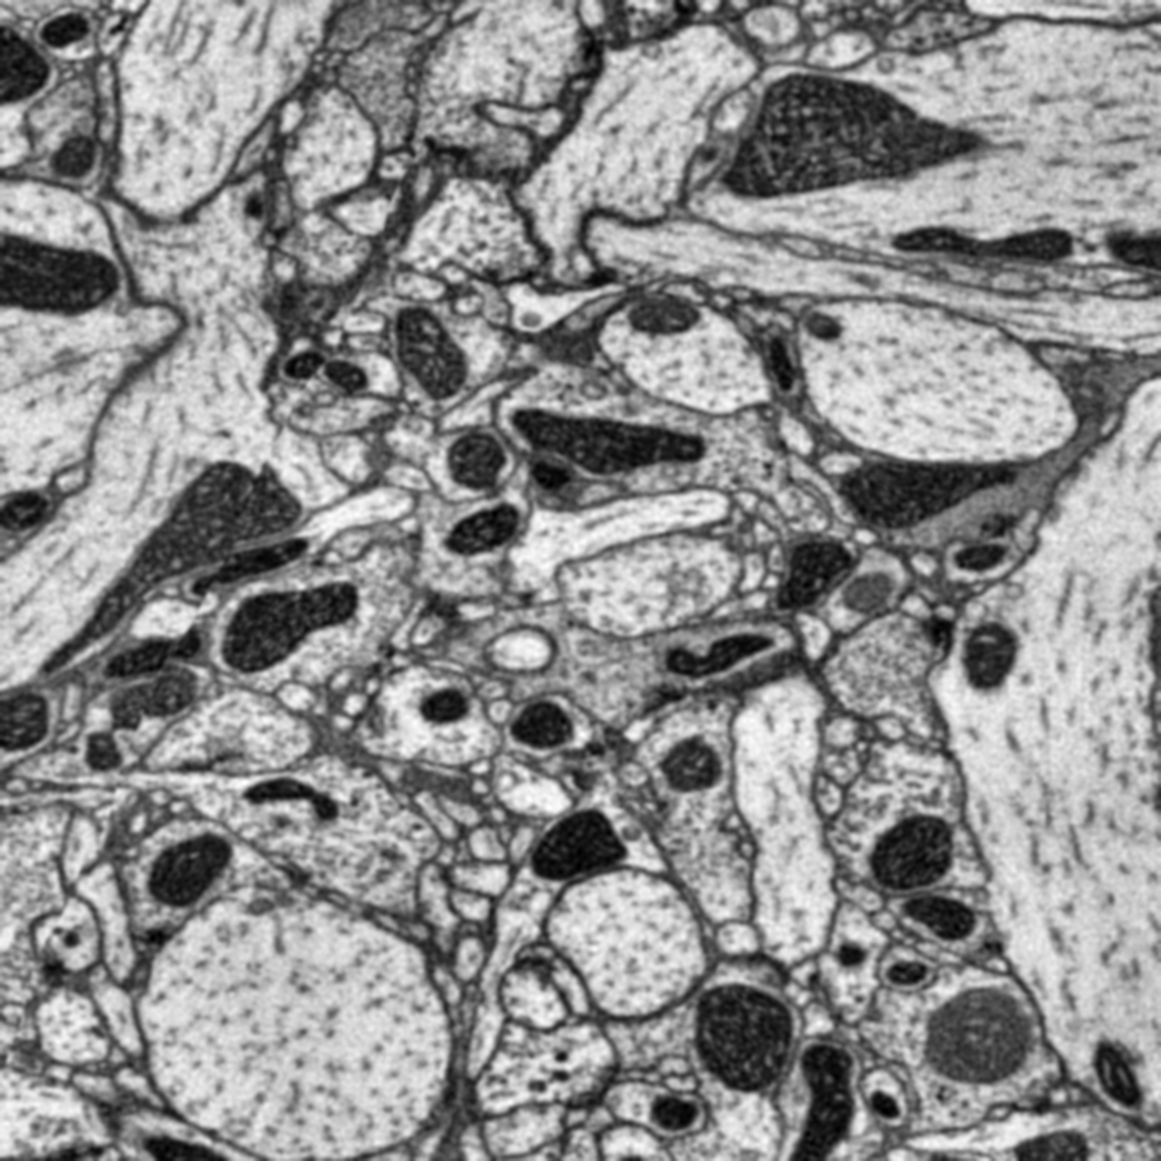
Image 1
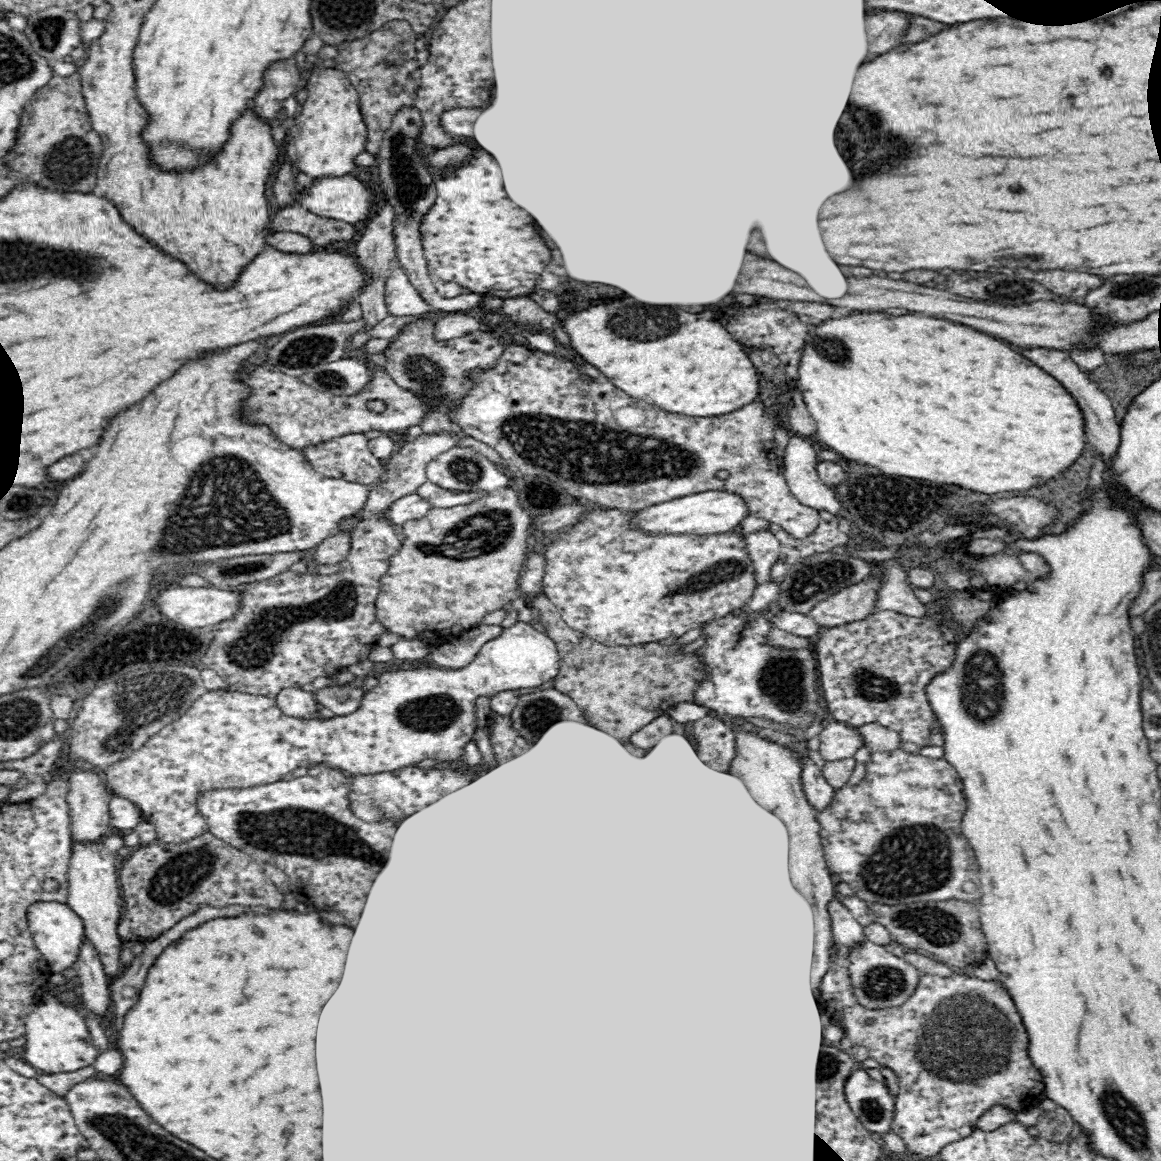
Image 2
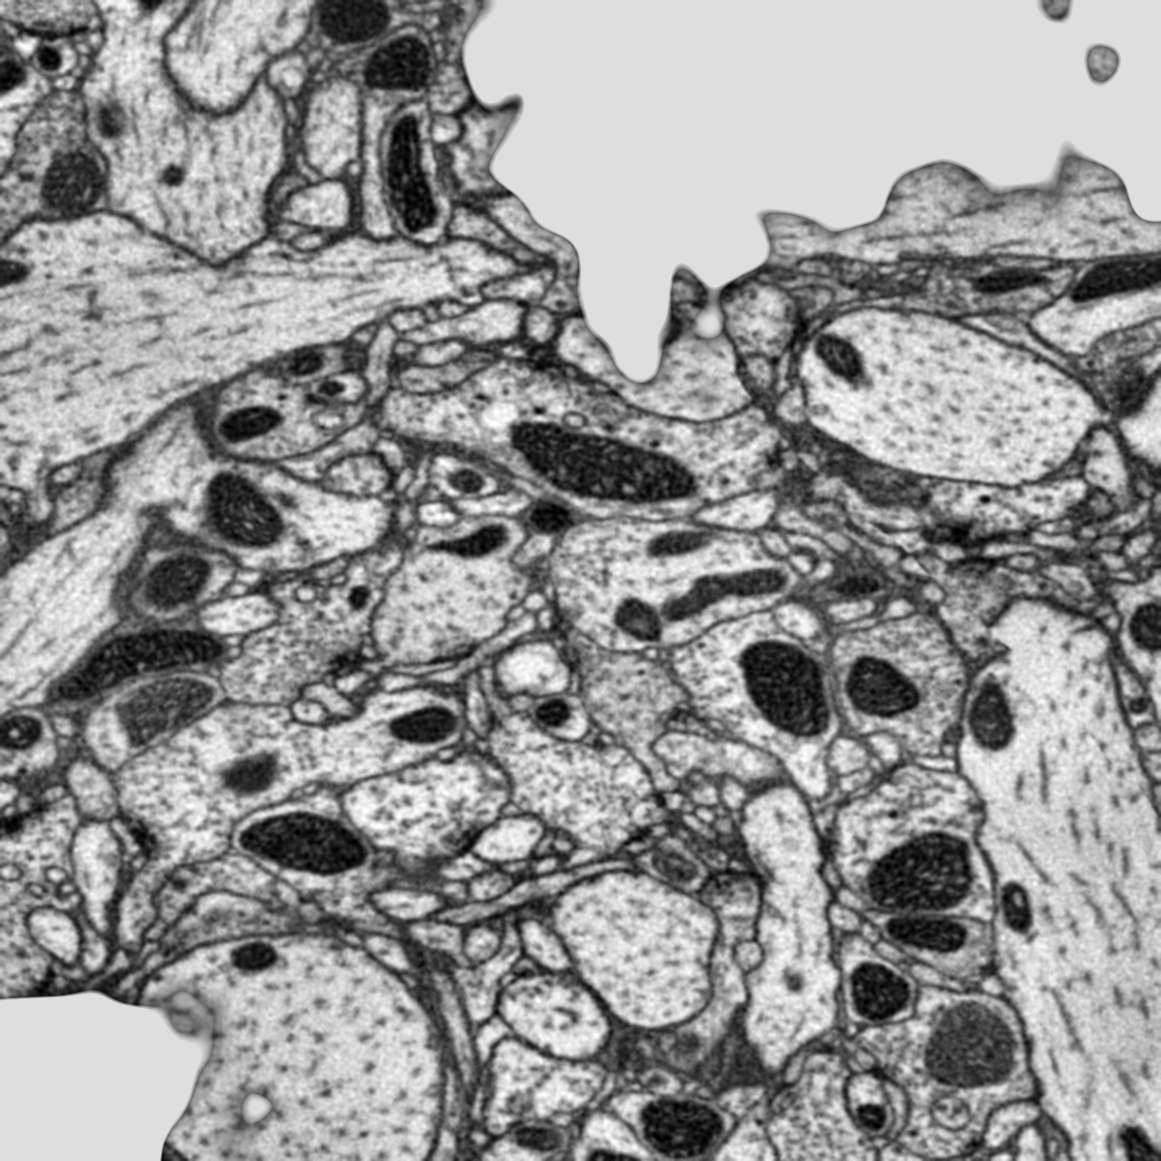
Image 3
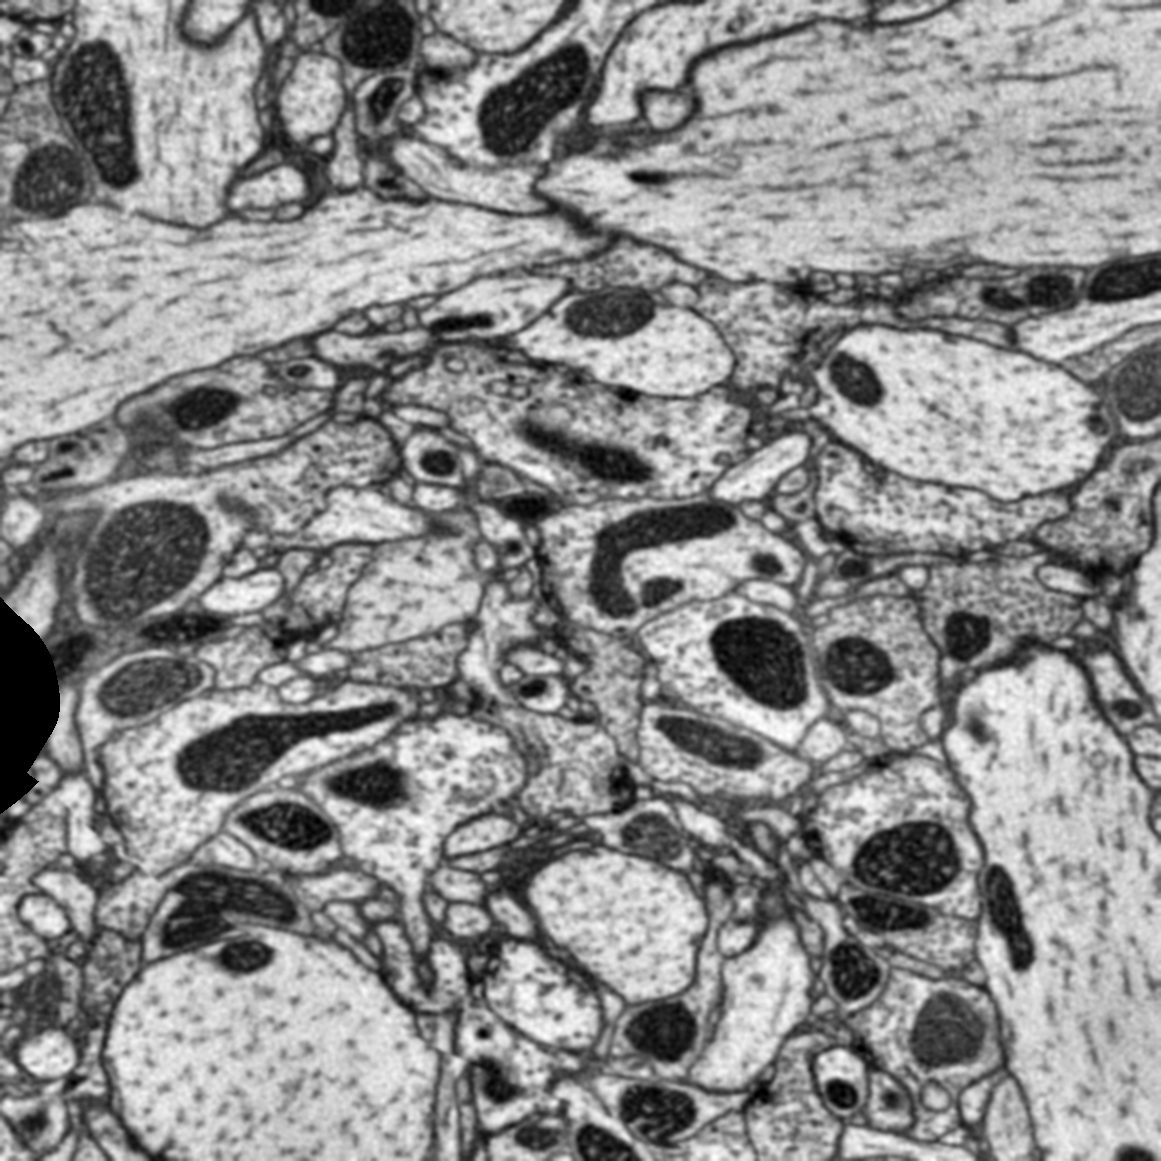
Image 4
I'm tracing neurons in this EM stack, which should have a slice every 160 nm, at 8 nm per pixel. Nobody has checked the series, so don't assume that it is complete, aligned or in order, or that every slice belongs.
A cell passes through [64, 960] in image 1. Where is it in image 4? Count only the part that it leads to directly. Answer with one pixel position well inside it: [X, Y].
[39, 913]

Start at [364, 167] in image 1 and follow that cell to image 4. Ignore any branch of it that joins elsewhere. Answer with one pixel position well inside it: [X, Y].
[313, 101]

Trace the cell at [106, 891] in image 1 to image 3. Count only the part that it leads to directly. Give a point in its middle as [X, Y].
[96, 853]

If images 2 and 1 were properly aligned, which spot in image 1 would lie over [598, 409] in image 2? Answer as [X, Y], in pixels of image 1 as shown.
[602, 400]

